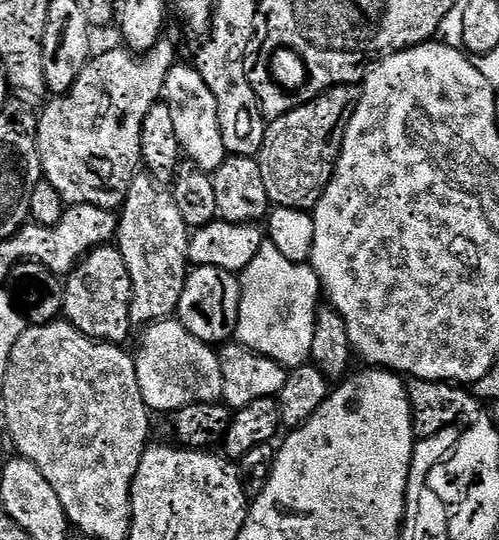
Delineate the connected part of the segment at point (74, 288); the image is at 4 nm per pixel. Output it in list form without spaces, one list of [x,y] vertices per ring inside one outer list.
[[[102,245],[93,248],[64,280],[65,310],[64,318],[79,333],[89,339],[102,343],[124,344],[129,335],[131,324],[129,310],[133,300],[131,277],[123,261],[120,250],[113,245]]]

